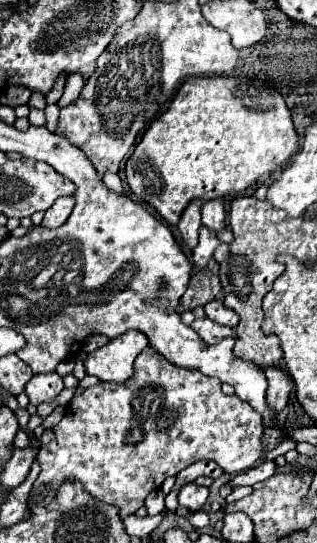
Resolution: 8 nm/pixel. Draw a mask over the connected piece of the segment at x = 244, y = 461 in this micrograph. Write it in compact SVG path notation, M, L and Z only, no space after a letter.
M148 346L134 360L134 374L130 380L124 384L98 382L68 404L64 418L54 426L56 440L40 446L40 474L30 490L30 502L48 504L54 500L58 488L66 480L74 480L80 482L84 490L100 502L116 506L120 518L124 520L140 506L144 506L144 498L150 492L160 490L168 476L176 476L180 470L194 462L214 460L230 476L254 468L266 456L266 452L262 452L262 416L238 396L226 396L220 386L222 382L218 382L218 378L204 376L196 368L176 366Z

